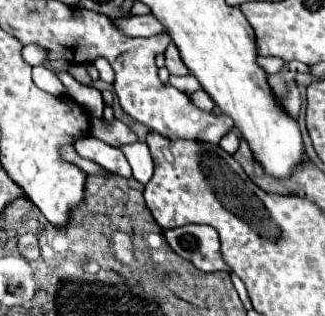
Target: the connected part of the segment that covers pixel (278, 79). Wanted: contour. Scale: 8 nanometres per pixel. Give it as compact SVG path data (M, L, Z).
M286 62L280 72L268 76L270 90L274 92L274 96L278 96L278 102L290 112L290 116L294 116L294 120L298 120L298 112L302 104L302 96L294 80L296 72L300 70L306 70L306 66L300 62Z

